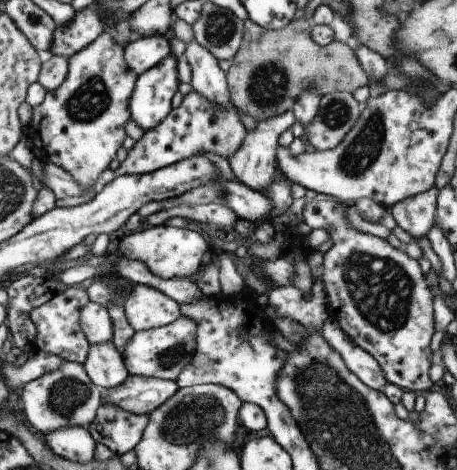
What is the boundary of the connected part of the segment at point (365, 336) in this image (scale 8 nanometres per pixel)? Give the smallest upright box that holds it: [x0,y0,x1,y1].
[303,199,435,394]

